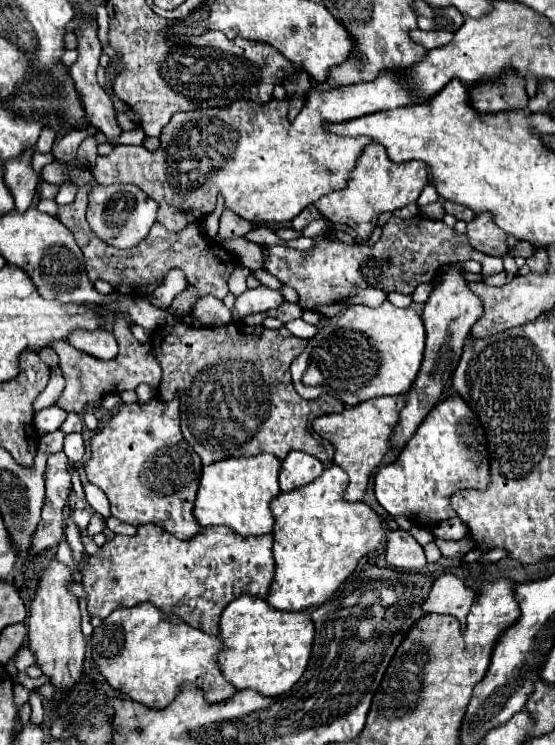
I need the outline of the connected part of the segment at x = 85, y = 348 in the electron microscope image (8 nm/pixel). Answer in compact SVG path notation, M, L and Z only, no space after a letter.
M78 328L74 332L70 332L70 344L90 356L96 356L100 360L110 360L118 354L118 344L112 336L110 330L102 330L102 328L96 328L96 330L84 330L84 328Z

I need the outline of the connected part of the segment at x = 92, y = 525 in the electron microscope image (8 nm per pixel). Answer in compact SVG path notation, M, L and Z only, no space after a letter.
M94 512L91 515L91 519L87 527L88 536L90 536L90 538L93 538L94 535L102 532L104 527L105 527L104 518L100 514Z

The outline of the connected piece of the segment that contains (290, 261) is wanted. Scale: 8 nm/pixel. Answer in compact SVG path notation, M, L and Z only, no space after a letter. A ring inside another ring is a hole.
M420 214L410 220L390 218L384 224L382 236L374 246L350 246L344 242L328 240L326 234L320 234L314 238L314 246L306 252L290 250L286 246L262 246L262 250L266 256L266 270L298 292L302 308L312 308L316 304L332 304L338 298L354 296L356 286L372 286L386 294L412 294L418 284L432 282L446 262L452 264L476 260L482 264L484 276L492 276L504 270L502 258L486 256L478 250L474 252L464 234L456 234L454 228L446 226L442 220L428 220ZM386 258L390 258L392 262L388 264Z

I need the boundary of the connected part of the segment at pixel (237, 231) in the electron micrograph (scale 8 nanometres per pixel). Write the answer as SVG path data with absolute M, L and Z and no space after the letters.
M222 212L222 216L220 216L220 230L218 230L220 240L238 238L238 236L246 236L250 230L254 230L254 226L252 226L250 222L240 220L236 214Z

